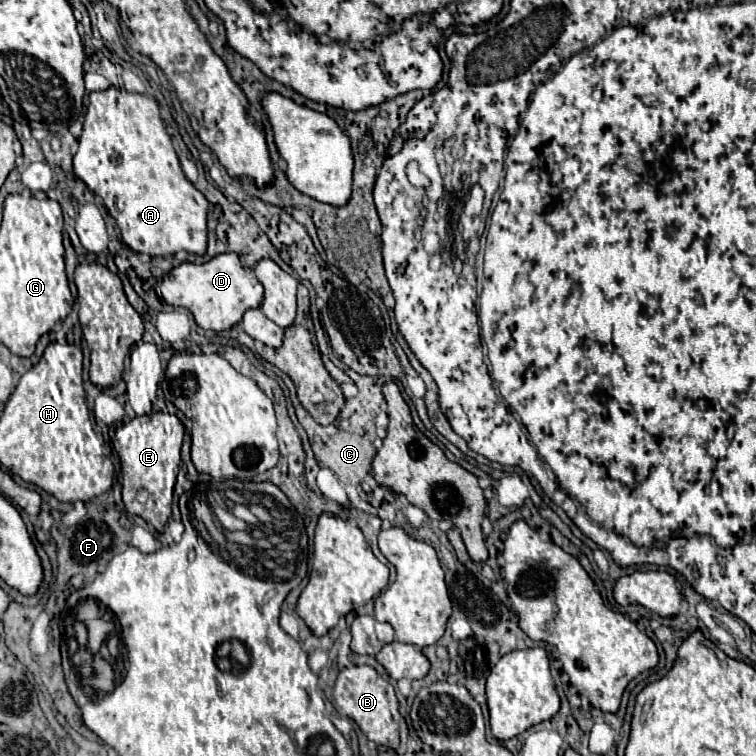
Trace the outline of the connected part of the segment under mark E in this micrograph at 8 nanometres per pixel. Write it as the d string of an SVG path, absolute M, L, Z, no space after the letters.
M153 412L149 416L137 416L131 422L119 426L115 431L114 449L121 461L123 470L123 504L129 514L141 516L157 532L163 532L172 513L173 492L181 465L181 446L183 442L183 424L175 414Z

